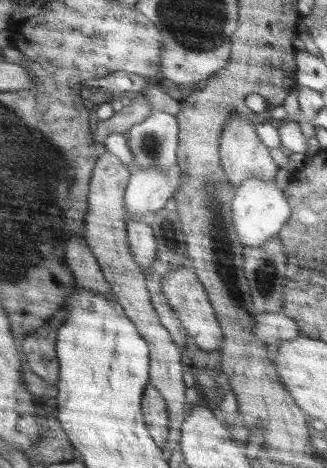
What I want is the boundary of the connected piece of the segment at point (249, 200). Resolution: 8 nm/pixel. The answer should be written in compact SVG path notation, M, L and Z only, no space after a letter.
M249 177L239 184L231 208L233 228L244 247L261 246L268 238L279 234L292 214L292 207L284 191L274 181L265 182L257 177Z

